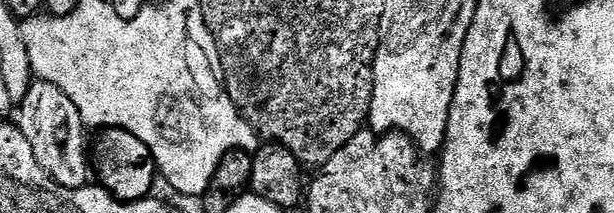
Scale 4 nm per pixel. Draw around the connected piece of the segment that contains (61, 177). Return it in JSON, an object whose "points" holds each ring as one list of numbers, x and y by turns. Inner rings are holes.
{"points":[[38,79,31,84,21,104,17,106,16,124,19,131,32,146,32,155,36,155,36,163,60,187,65,189,85,189,89,177,92,177,92,165,88,160,87,130,80,119,80,111,60,87]]}

